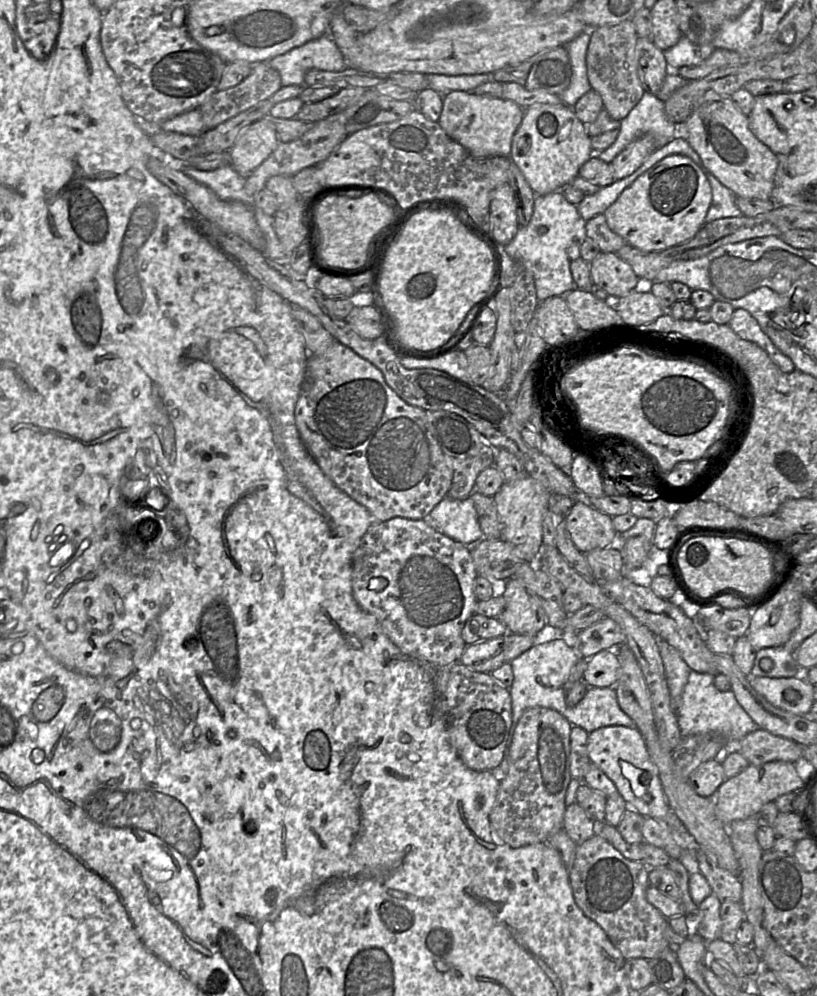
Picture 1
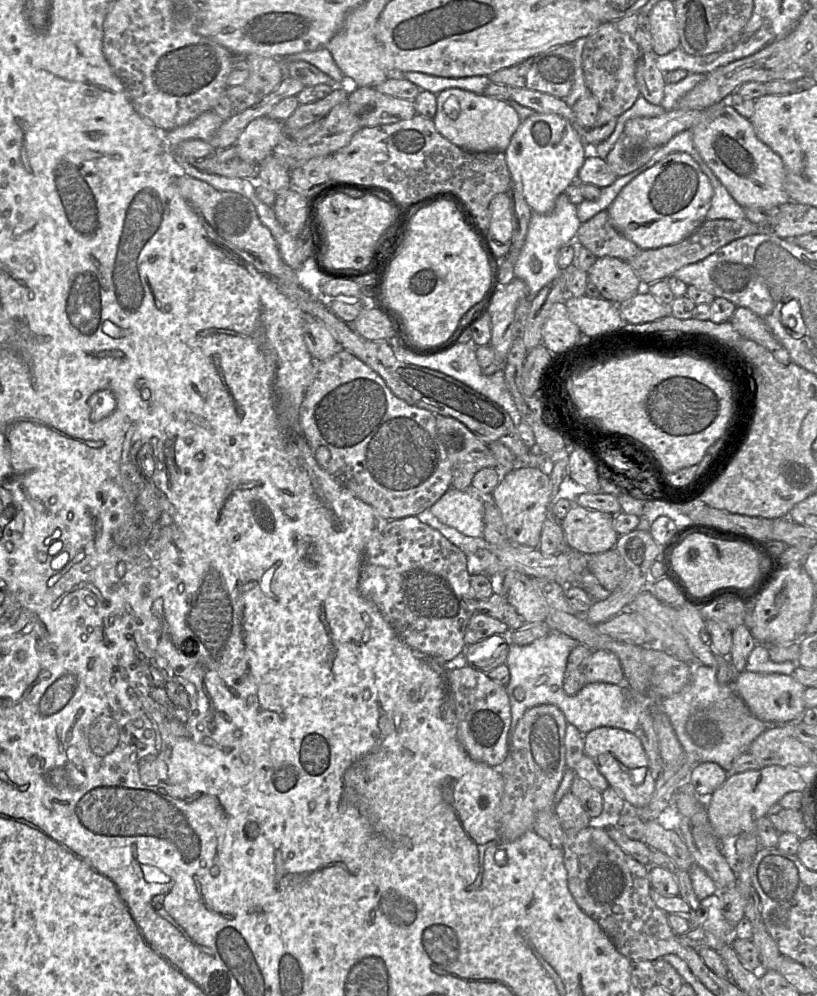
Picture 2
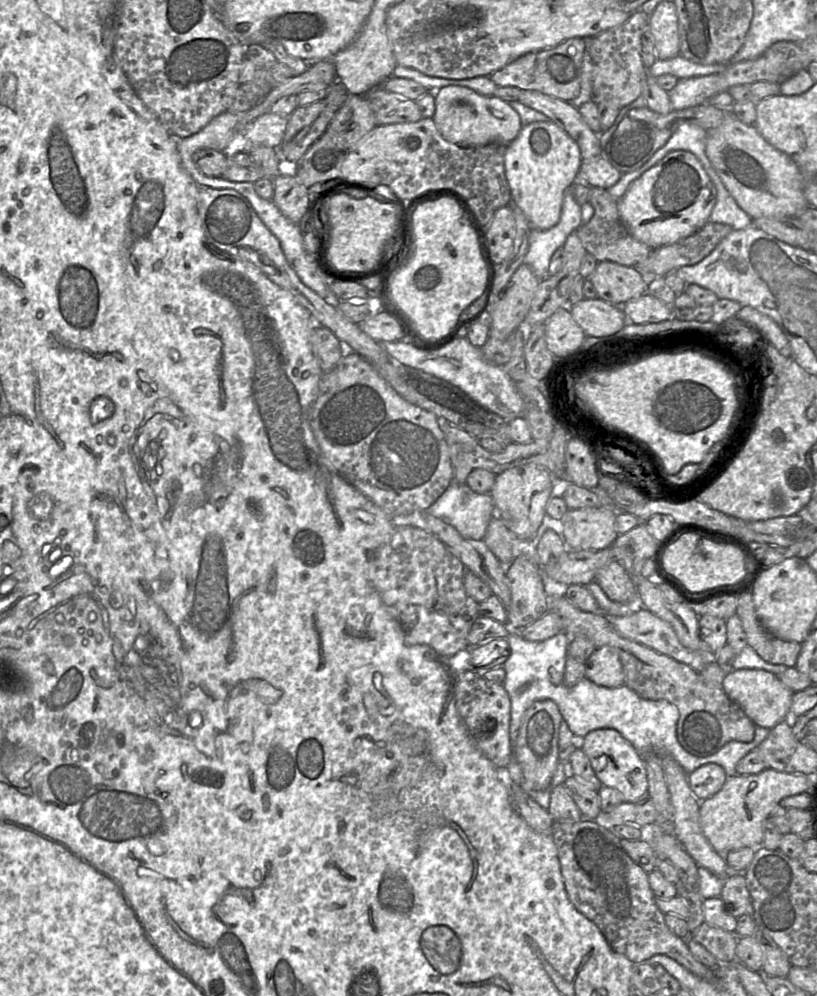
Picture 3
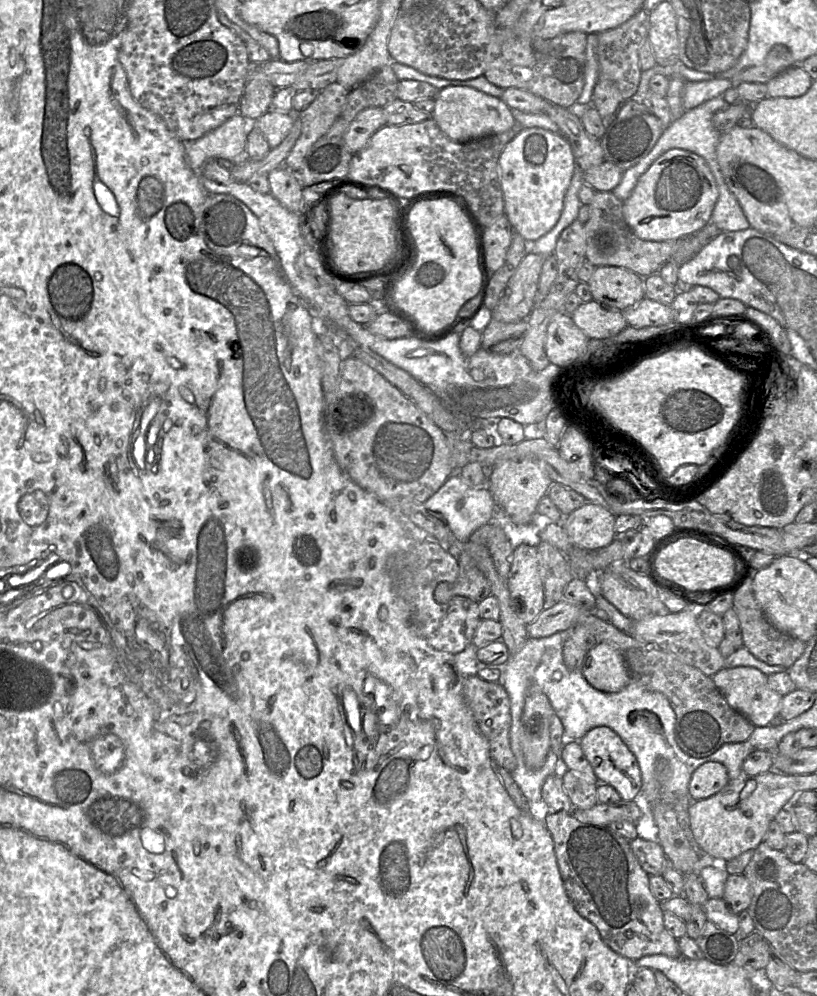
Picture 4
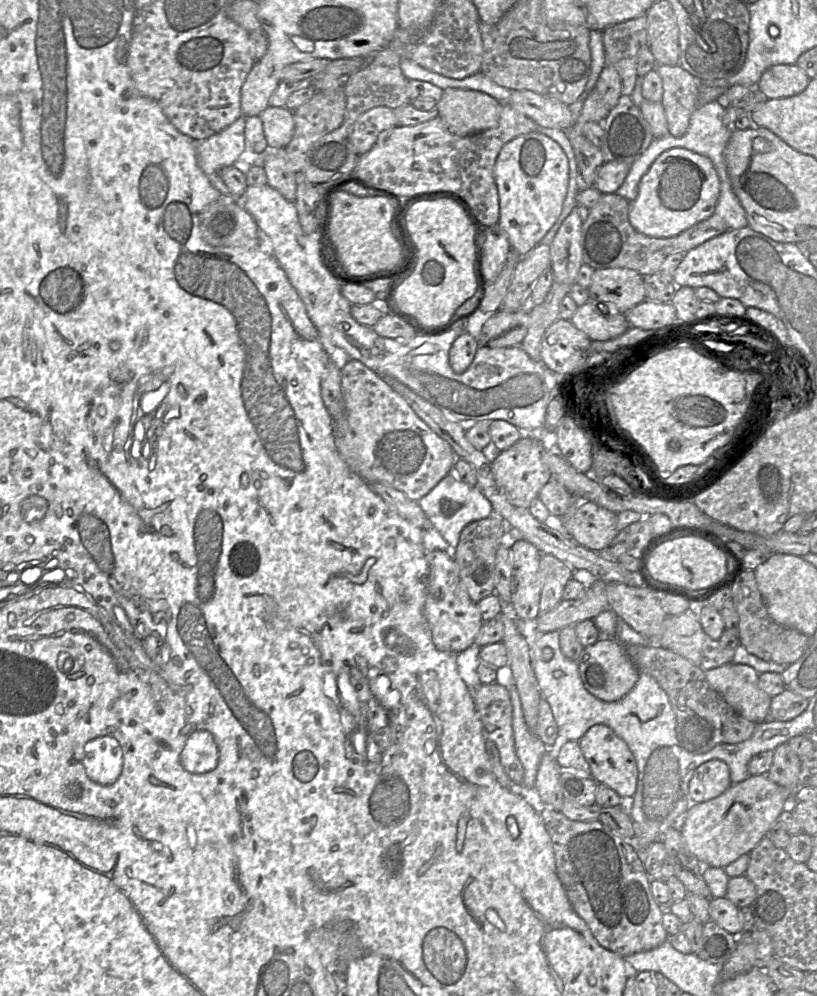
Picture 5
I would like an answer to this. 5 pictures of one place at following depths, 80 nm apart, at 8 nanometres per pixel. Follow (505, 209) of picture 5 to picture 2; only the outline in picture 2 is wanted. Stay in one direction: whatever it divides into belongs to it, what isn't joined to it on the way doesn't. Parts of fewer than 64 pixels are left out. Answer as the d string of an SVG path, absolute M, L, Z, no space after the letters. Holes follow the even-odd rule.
M535 113L525 119L505 150L514 189L520 191L533 213L548 214L559 195L575 181L589 148L570 122L557 114Z

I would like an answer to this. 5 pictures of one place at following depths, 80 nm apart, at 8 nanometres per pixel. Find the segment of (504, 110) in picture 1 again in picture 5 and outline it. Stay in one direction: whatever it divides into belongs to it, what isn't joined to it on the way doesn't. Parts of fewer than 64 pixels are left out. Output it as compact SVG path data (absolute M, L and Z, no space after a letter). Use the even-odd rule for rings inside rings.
M448 88L436 109L451 133L468 136L496 127L502 104L480 91Z

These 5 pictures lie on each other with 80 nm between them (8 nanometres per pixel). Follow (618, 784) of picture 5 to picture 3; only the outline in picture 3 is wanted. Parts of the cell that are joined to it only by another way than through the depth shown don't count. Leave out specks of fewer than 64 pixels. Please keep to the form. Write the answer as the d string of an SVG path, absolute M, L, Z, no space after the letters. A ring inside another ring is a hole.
M601 728L589 732L583 737L582 750L589 758L593 770L603 786L617 790L623 800L629 803L639 803L648 798L645 760L617 730Z

